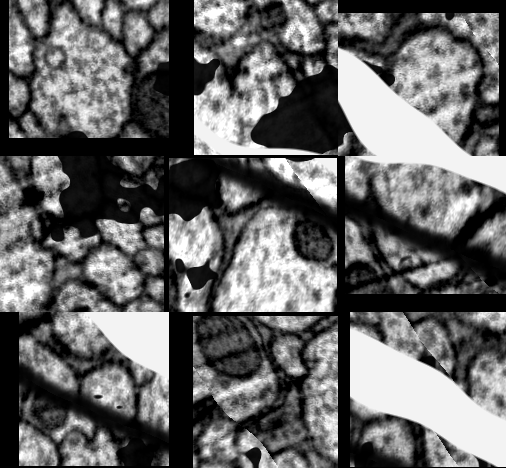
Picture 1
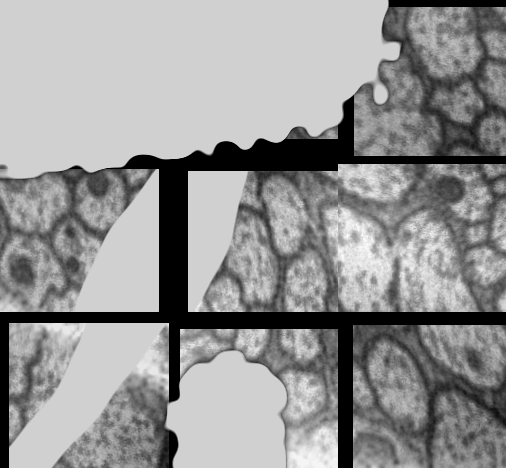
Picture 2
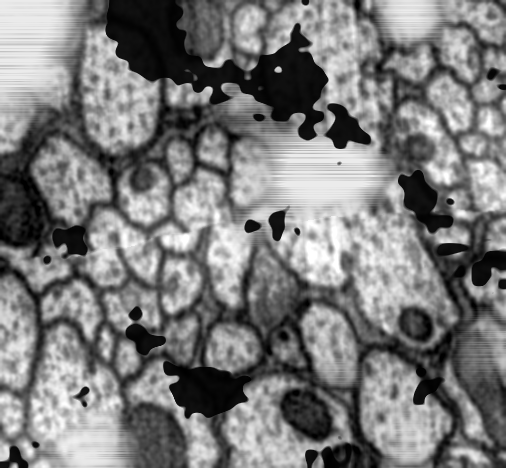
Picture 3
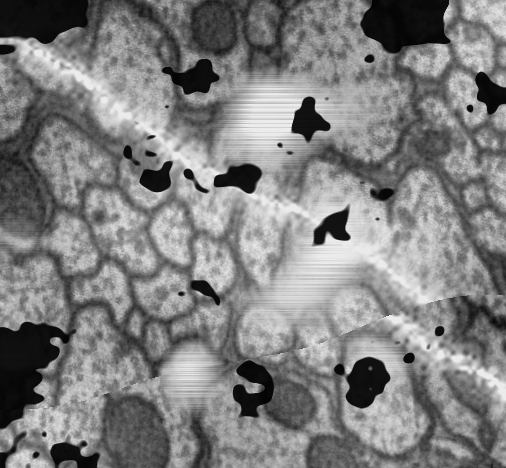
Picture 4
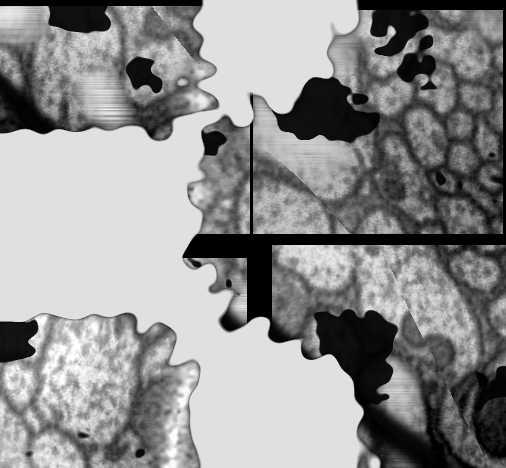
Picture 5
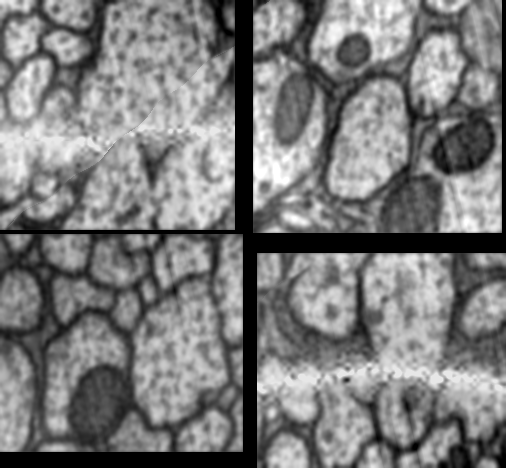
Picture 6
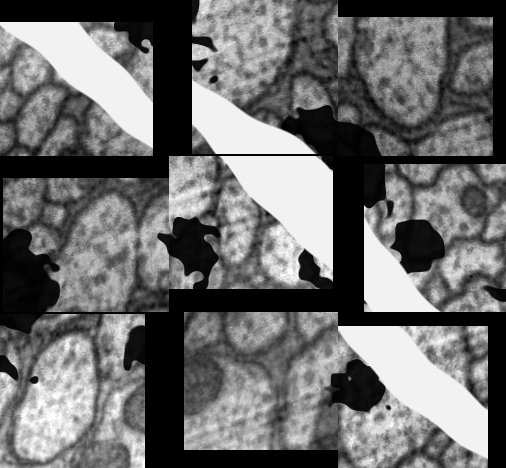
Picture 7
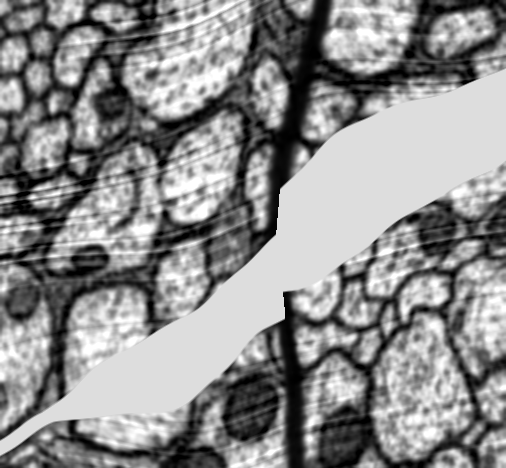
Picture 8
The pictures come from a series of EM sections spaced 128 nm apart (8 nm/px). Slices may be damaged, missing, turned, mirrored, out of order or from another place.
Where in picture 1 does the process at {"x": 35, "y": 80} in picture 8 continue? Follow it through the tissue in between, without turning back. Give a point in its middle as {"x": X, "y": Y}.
{"x": 156, "y": 289}

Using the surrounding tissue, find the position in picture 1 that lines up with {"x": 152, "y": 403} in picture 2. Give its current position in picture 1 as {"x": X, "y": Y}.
{"x": 115, "y": 40}

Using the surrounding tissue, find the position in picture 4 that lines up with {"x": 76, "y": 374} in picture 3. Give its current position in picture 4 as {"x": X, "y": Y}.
{"x": 108, "y": 364}

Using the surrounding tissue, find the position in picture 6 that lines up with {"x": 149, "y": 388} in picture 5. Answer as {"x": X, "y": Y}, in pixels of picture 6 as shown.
{"x": 117, "y": 379}

